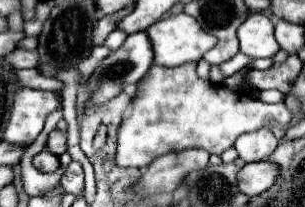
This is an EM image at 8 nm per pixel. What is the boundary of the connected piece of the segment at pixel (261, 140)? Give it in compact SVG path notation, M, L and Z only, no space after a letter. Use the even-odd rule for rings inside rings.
M267 127L257 129L257 131L253 131L253 133L245 133L245 135L241 135L241 137L235 141L235 149L237 149L239 157L241 157L245 163L267 159L267 157L277 149L277 145L279 145L277 137L275 137L273 131L267 129Z

